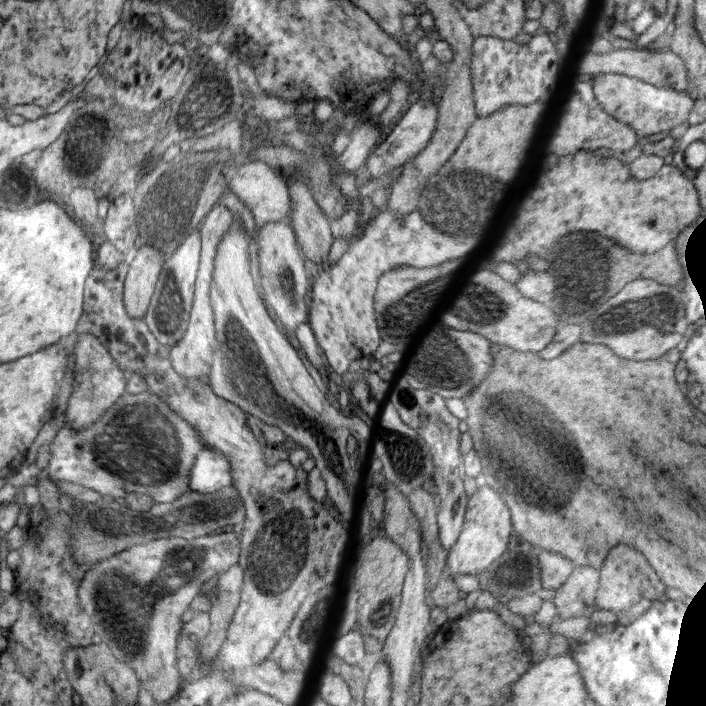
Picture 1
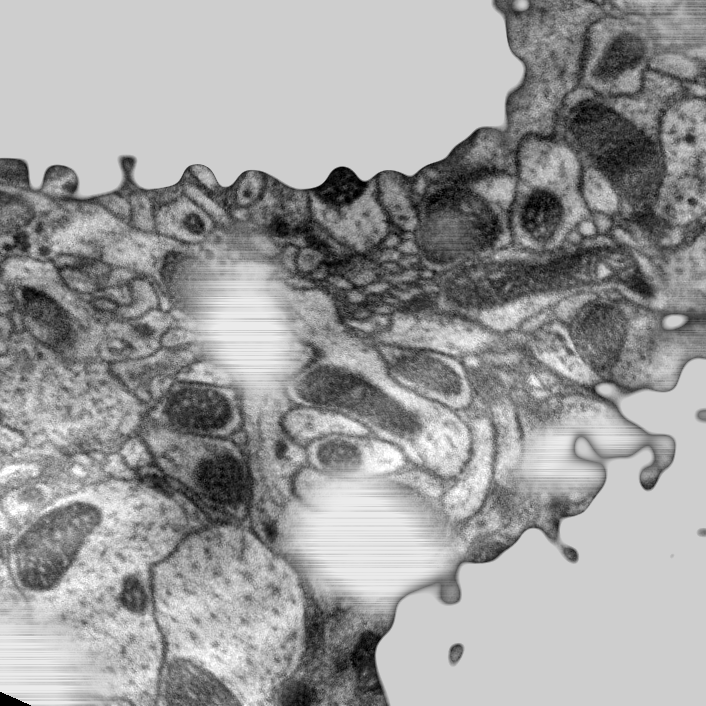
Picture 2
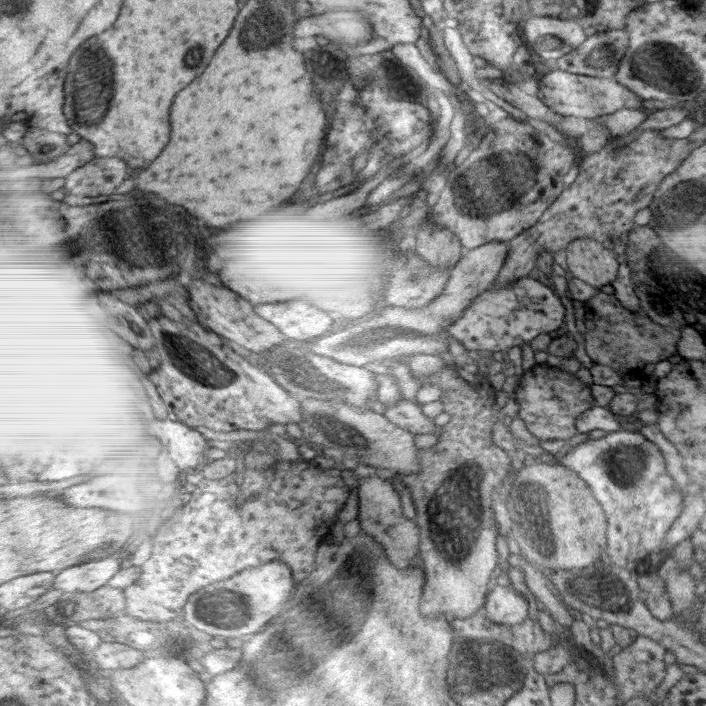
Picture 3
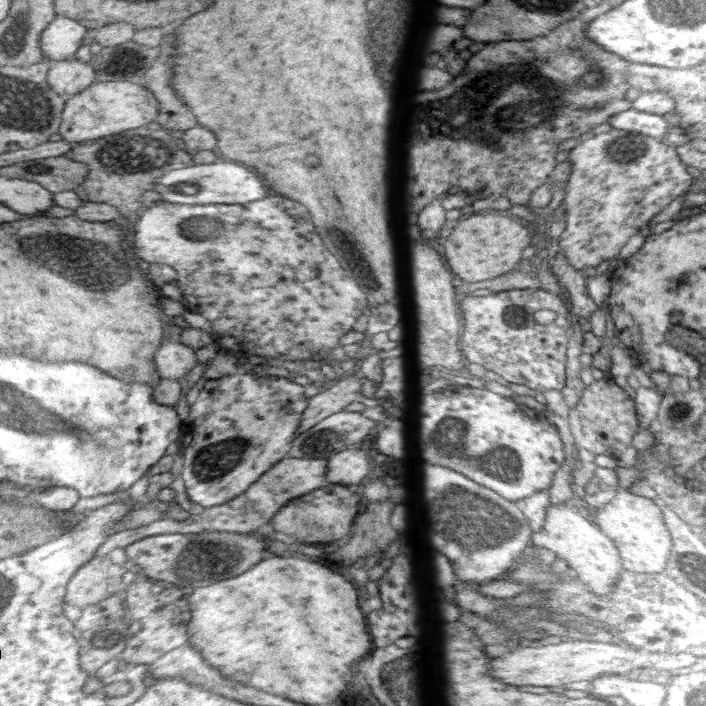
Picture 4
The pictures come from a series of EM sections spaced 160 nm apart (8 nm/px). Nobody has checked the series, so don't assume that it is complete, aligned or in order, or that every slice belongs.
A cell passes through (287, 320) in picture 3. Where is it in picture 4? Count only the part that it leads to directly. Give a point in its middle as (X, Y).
(350, 466)

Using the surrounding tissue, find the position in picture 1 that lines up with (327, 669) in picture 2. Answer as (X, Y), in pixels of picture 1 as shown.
(48, 191)

